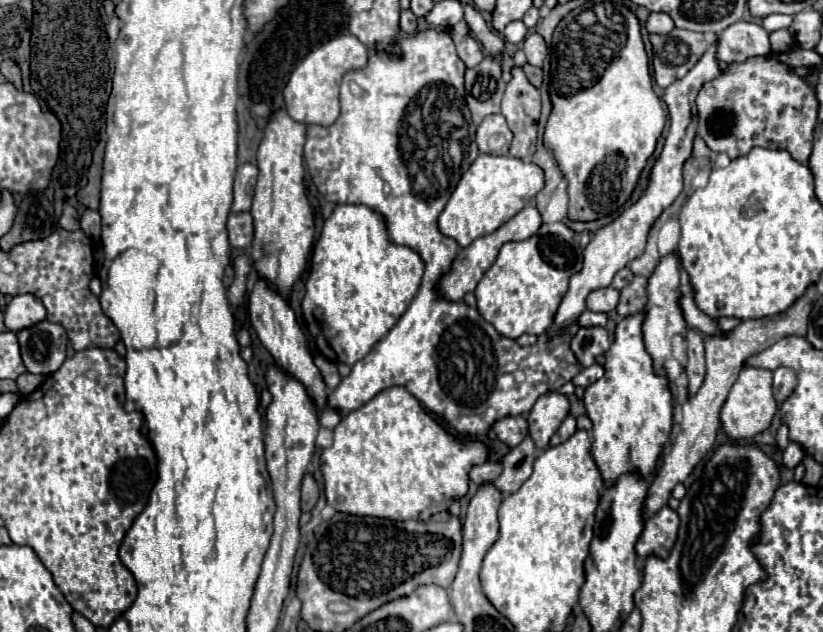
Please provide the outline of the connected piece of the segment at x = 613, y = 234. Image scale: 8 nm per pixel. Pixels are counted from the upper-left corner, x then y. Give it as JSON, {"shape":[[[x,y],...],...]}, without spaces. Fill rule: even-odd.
{"shape":[[[710,42],[708,50],[704,52],[704,56],[696,62],[696,66],[680,80],[676,80],[674,84],[670,84],[664,90],[662,100],[668,106],[670,112],[670,130],[668,136],[664,140],[664,148],[656,160],[656,164],[650,170],[650,178],[648,178],[648,186],[642,192],[642,196],[638,198],[636,204],[628,206],[616,220],[612,220],[608,226],[600,228],[598,232],[594,232],[592,240],[588,242],[588,246],[584,248],[584,266],[582,272],[578,272],[578,276],[572,276],[570,280],[570,288],[558,308],[556,314],[556,326],[558,328],[566,328],[574,318],[578,318],[584,310],[586,310],[586,296],[592,290],[598,288],[606,288],[612,282],[612,276],[624,268],[630,260],[634,260],[636,256],[640,256],[644,252],[646,246],[646,238],[648,232],[652,228],[652,224],[656,222],[656,218],[678,198],[678,194],[682,192],[682,166],[684,162],[692,156],[692,148],[694,148],[694,138],[698,134],[698,110],[696,110],[696,96],[700,92],[700,88],[704,86],[704,82],[710,82],[714,78],[720,76],[720,66],[716,60],[716,48],[718,42]]]}

